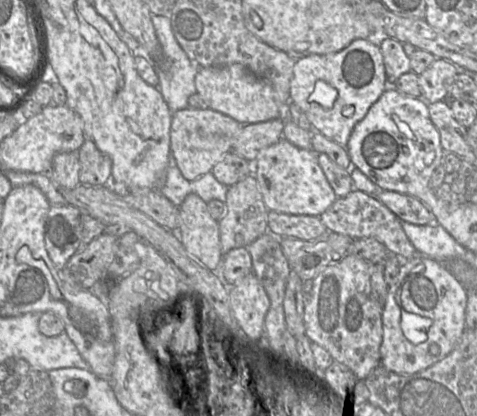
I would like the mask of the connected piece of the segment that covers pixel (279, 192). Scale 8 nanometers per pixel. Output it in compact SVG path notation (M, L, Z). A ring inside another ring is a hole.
M284 137L264 149L253 162L253 175L269 211L320 216L338 198L312 149L301 149Z

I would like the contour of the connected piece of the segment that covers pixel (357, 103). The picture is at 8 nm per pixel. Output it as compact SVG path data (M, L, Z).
M355 39L336 53L311 54L295 60L291 101L302 109L315 131L346 147L355 125L389 86L378 42Z

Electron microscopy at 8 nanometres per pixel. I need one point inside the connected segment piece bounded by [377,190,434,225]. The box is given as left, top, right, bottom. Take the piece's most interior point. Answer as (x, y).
(408, 208)

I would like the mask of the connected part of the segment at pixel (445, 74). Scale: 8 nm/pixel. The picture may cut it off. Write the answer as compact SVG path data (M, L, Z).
M436 58L431 65L419 75L422 98L427 103L447 100L450 89L459 68L446 59Z

